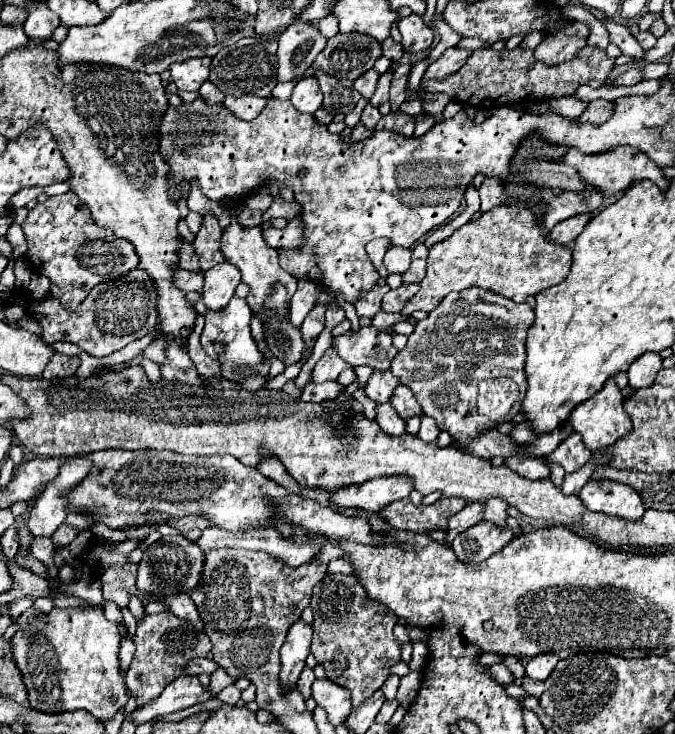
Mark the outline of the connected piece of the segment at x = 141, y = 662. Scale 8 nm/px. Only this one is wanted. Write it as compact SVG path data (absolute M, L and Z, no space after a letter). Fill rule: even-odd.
M170 611L146 615L138 623L134 645L136 657L126 673L126 687L130 689L138 707L154 701L170 681L184 675L184 667L190 659L206 657L206 653L210 651L210 639L202 631L198 631L190 621L174 617Z

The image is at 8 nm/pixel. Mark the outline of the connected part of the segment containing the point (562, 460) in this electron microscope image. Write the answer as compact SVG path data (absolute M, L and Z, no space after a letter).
M578 433L570 435L566 441L562 441L556 451L552 451L546 461L548 463L558 463L566 469L566 473L574 473L578 471L584 463L588 463L588 459L592 457L592 451L586 449L586 445L582 443L582 437Z

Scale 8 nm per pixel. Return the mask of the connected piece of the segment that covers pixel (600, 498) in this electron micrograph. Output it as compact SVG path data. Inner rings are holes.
M588 481L586 487L578 493L584 501L584 505L590 511L600 511L606 515L618 515L624 519L642 519L644 505L638 493L624 485L614 481Z

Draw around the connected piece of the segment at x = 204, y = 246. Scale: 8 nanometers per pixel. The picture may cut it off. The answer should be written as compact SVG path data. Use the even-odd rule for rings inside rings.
M204 215L204 223L194 241L194 251L200 259L202 271L208 271L226 261L226 257L220 251L220 237L222 229L218 225L218 219L214 215Z

